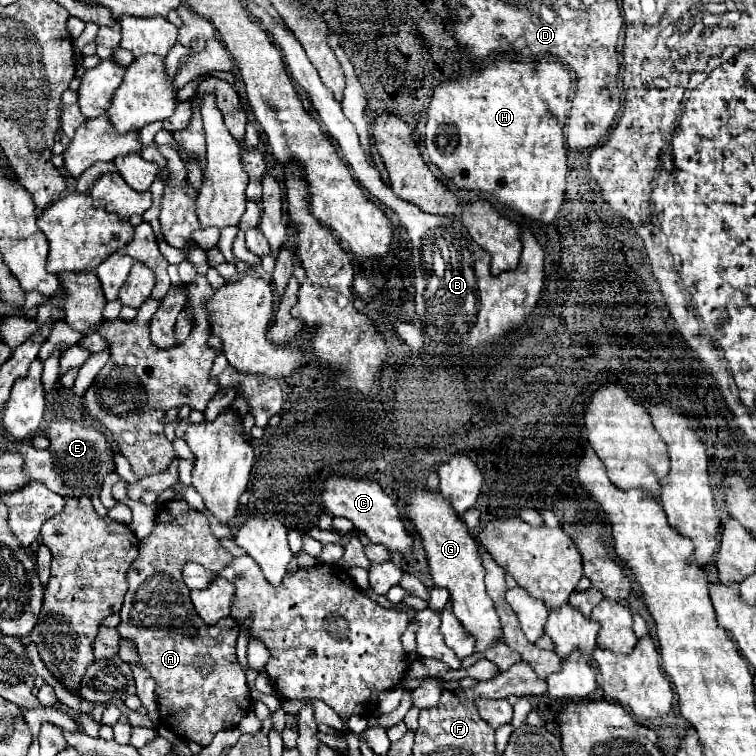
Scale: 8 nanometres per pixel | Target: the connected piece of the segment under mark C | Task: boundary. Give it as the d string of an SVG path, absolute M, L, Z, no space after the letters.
M332 476L326 480L322 490L322 506L332 518L348 518L354 528L364 532L374 544L386 546L390 552L408 554L412 550L412 536L404 530L402 518L394 502L384 494L378 482L368 478L350 478L350 476Z

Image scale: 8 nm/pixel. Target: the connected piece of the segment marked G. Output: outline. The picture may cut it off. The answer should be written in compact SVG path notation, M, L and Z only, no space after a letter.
M416 488L416 494L412 490L404 506L406 506L404 516L414 524L422 540L434 584L440 588L448 588L456 618L462 624L466 624L466 630L470 634L474 634L476 650L484 652L492 648L494 644L498 644L502 630L500 630L498 614L494 610L494 602L490 600L484 588L482 558L478 558L478 544L474 536L468 532L466 524L458 518L458 514L454 514L450 502L440 492L432 492L428 488Z

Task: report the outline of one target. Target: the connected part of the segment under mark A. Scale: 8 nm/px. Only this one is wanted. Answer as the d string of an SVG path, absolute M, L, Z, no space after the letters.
M184 500L168 502L158 514L152 534L140 544L140 556L128 570L130 590L120 610L122 622L118 626L118 632L122 638L132 640L136 644L140 664L152 674L156 682L160 726L172 730L178 738L182 740L186 738L188 742L196 742L200 746L208 746L216 732L238 726L238 722L250 712L250 688L244 670L236 660L236 638L238 638L236 620L226 618L220 620L216 628L206 626L192 606L188 588L182 582L180 572L186 562L196 562L208 568L210 572L218 574L222 568L230 564L230 560L232 554L220 546L204 514L192 510Z

